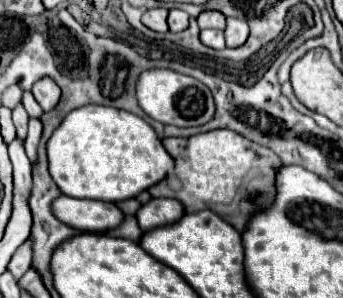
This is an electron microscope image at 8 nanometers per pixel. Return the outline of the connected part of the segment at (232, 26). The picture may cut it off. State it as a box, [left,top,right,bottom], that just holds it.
[225,18,249,48]

